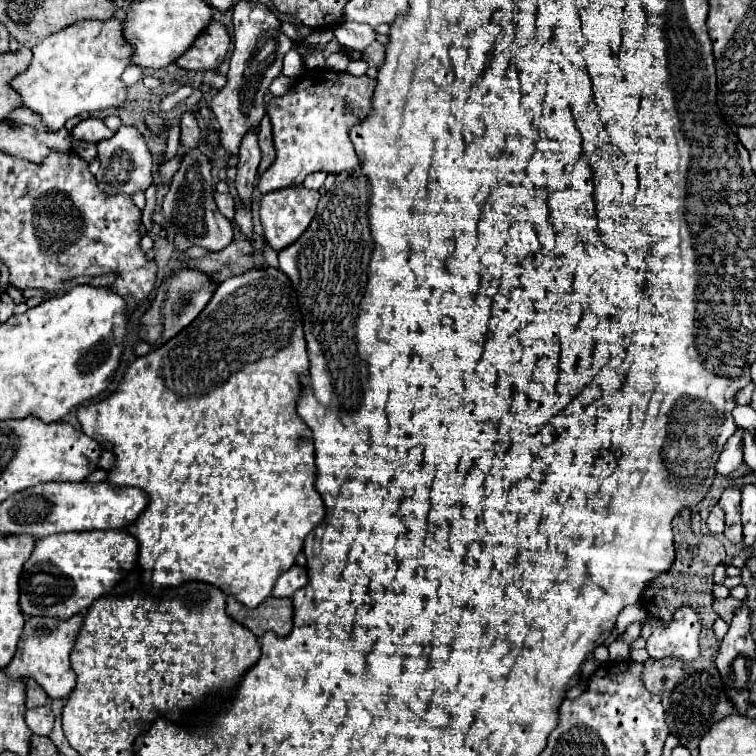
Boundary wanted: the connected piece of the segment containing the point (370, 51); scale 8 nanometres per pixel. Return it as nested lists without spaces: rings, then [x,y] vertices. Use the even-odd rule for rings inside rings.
[[[372,42],[362,54],[364,54],[362,58],[364,58],[370,66],[380,68],[382,62],[384,62],[384,56],[386,56],[386,48],[384,48],[384,44],[380,44],[380,42]]]

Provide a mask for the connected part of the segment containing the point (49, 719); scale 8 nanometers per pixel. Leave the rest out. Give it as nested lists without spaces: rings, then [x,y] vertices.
[[[42,706],[42,708],[34,708],[26,712],[26,724],[34,734],[40,736],[48,736],[52,726],[54,726],[54,714],[50,706]]]

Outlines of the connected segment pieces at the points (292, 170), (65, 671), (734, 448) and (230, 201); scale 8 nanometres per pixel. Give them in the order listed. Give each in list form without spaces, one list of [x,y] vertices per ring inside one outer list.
[[[322,68],[304,72],[286,96],[272,98],[268,116],[274,128],[276,160],[258,180],[260,194],[302,184],[308,174],[318,170],[340,174],[358,168],[360,158],[354,152],[348,130],[372,114],[374,86],[376,80],[366,74],[352,76],[348,72]]]
[[[80,614],[68,618],[66,622],[58,618],[28,618],[18,642],[18,650],[4,668],[6,674],[10,678],[34,678],[50,698],[66,698],[76,684],[76,674],[70,666],[70,650],[74,648],[82,622],[84,616]]]
[[[738,428],[734,436],[728,438],[718,462],[716,462],[716,470],[718,474],[732,474],[734,470],[738,470],[744,462],[744,450],[742,450],[742,434],[746,430]]]
[[[216,192],[214,194],[214,198],[216,198],[216,204],[218,204],[218,210],[226,216],[226,218],[234,218],[234,210],[236,210],[236,200],[234,200],[234,196],[232,194],[220,194],[220,192]]]

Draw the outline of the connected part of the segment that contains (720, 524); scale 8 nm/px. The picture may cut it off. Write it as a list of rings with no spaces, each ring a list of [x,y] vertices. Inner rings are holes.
[[[714,506],[712,512],[708,514],[708,520],[706,520],[706,526],[712,534],[720,534],[724,532],[724,514],[722,514],[722,508],[720,506]]]

